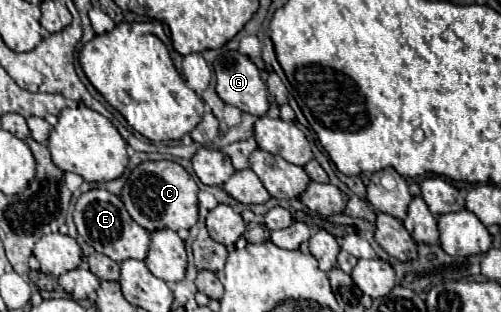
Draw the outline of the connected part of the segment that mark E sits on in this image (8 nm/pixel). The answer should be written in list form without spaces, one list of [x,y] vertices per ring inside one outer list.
[[[91,189],[87,193],[83,193],[77,199],[75,211],[73,211],[73,219],[77,225],[79,235],[99,253],[105,253],[107,257],[111,257],[113,261],[121,263],[125,259],[145,259],[147,251],[149,251],[149,233],[137,225],[131,215],[127,213],[123,201],[105,191],[105,189]]]

